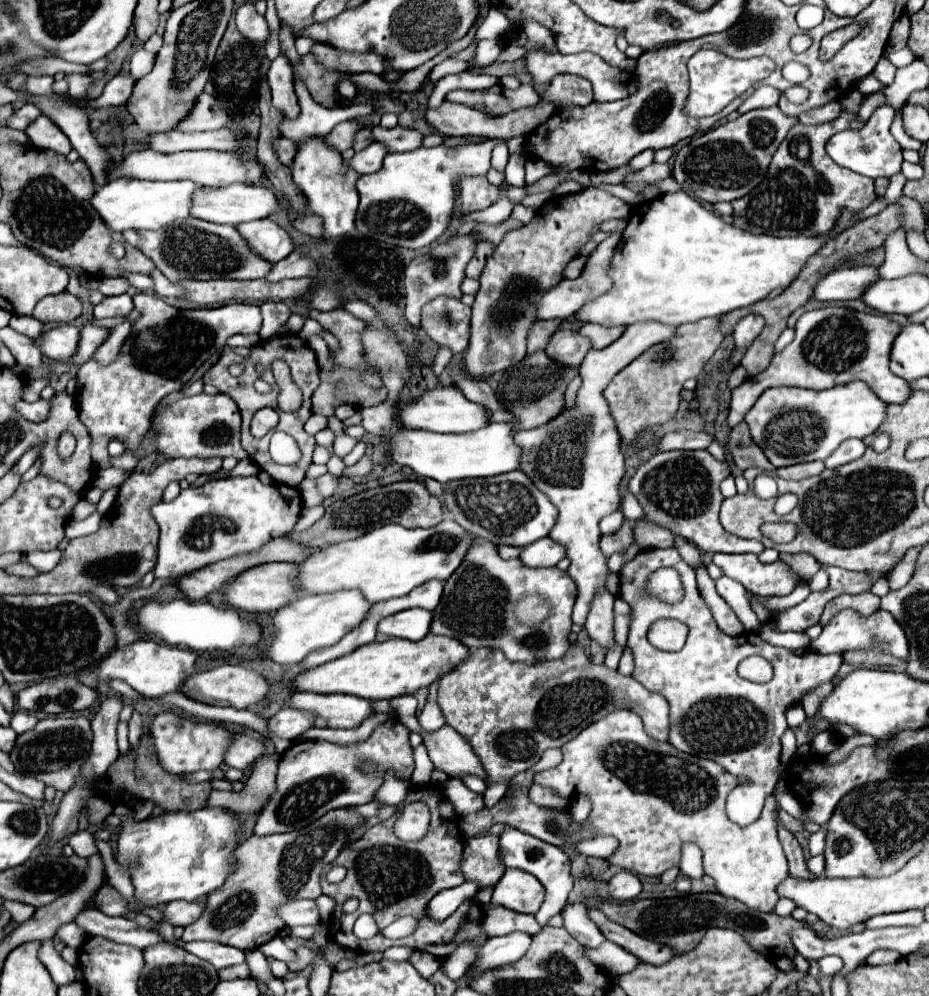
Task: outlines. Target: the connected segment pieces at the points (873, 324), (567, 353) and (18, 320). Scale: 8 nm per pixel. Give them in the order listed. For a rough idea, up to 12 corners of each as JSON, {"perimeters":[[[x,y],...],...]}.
{"perimeters":[[[839,306],[803,312],[793,342],[733,390],[727,426],[771,386],[863,380],[887,404],[903,326]],[[563,328],[553,334],[547,354],[577,366],[591,350],[579,332]],[[15,316],[9,326],[31,336],[41,336],[43,322],[31,316]]]}

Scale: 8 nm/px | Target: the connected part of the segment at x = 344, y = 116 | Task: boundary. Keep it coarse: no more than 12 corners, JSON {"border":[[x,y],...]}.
{"border":[[295,80],[301,112],[283,120],[279,134],[295,142],[327,136],[339,122],[369,116],[371,102],[347,108],[317,104],[305,82]]}

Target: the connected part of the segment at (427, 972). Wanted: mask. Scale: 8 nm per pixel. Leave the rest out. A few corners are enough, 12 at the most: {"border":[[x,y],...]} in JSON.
{"border":[[413,952],[409,962],[423,978],[431,978],[441,960],[427,952]]}

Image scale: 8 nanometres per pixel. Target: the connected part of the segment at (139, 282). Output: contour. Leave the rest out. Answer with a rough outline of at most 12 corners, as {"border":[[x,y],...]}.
{"border":[[127,272],[129,280],[141,292],[153,290],[151,276]]}

